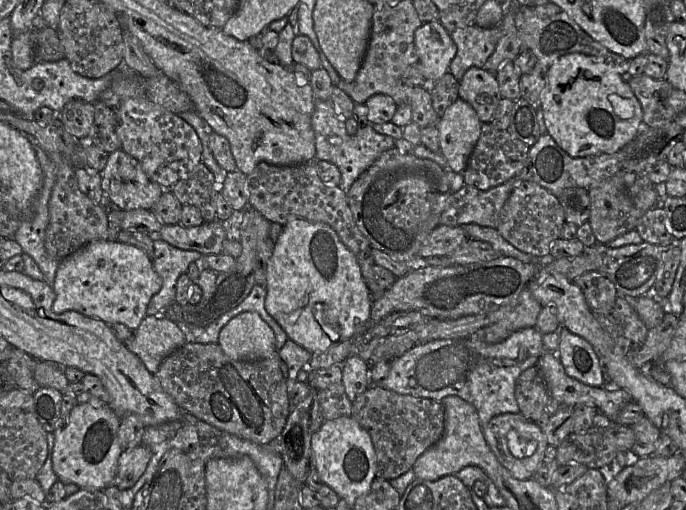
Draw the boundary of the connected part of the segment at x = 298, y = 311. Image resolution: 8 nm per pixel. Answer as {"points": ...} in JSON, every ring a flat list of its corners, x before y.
{"points":[[293,219,275,240,266,266,265,308,288,338,311,354,352,339,366,329,373,303,353,253,327,224]]}

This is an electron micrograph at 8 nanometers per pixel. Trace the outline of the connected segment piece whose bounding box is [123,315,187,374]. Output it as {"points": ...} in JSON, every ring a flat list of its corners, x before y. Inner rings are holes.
{"points":[[146,315,125,346,155,374,162,361,187,342,179,326,164,317]]}

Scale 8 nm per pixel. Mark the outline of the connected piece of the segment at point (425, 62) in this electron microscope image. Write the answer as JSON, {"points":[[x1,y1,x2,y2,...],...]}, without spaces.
{"points":[[440,21,422,23,414,39,423,74,427,83,432,84,449,72,457,47]]}

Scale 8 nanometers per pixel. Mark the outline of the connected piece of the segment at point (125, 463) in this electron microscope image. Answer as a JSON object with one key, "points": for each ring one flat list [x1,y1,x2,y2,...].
{"points":[[143,444,123,450,118,460,113,485,119,491,133,487,145,472,150,458,151,451]]}

